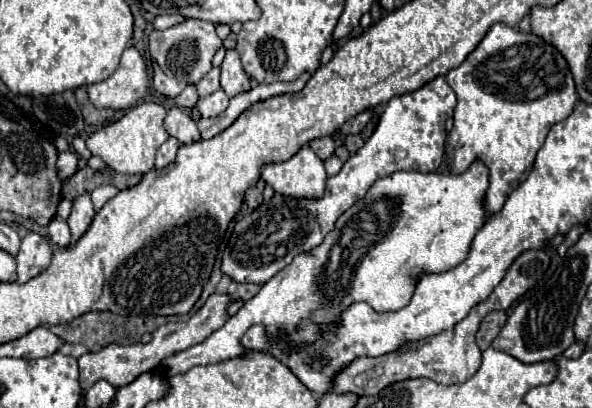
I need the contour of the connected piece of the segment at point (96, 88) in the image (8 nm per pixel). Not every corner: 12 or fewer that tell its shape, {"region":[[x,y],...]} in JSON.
{"region":[[134,47],[108,79],[88,85],[98,109],[130,109],[144,97],[146,63]]}

